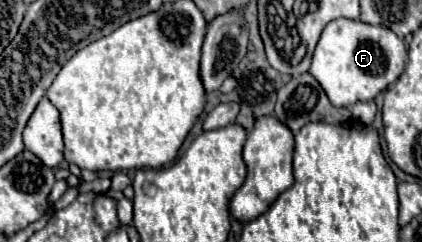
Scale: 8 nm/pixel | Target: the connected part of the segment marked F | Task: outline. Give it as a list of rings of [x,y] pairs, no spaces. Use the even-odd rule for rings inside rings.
[[[334,19],[322,31],[310,73],[322,85],[334,107],[350,107],[356,101],[372,101],[394,83],[406,67],[406,57],[404,41],[390,29],[352,19]]]

